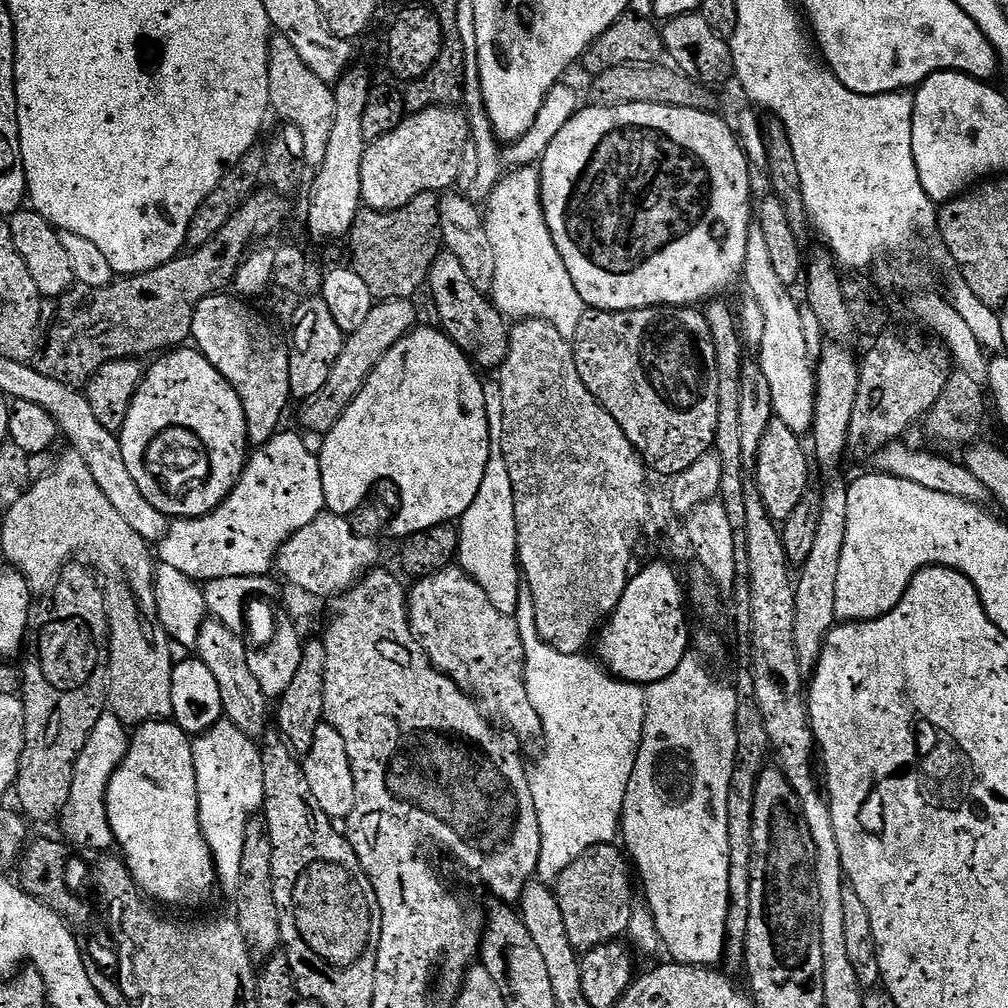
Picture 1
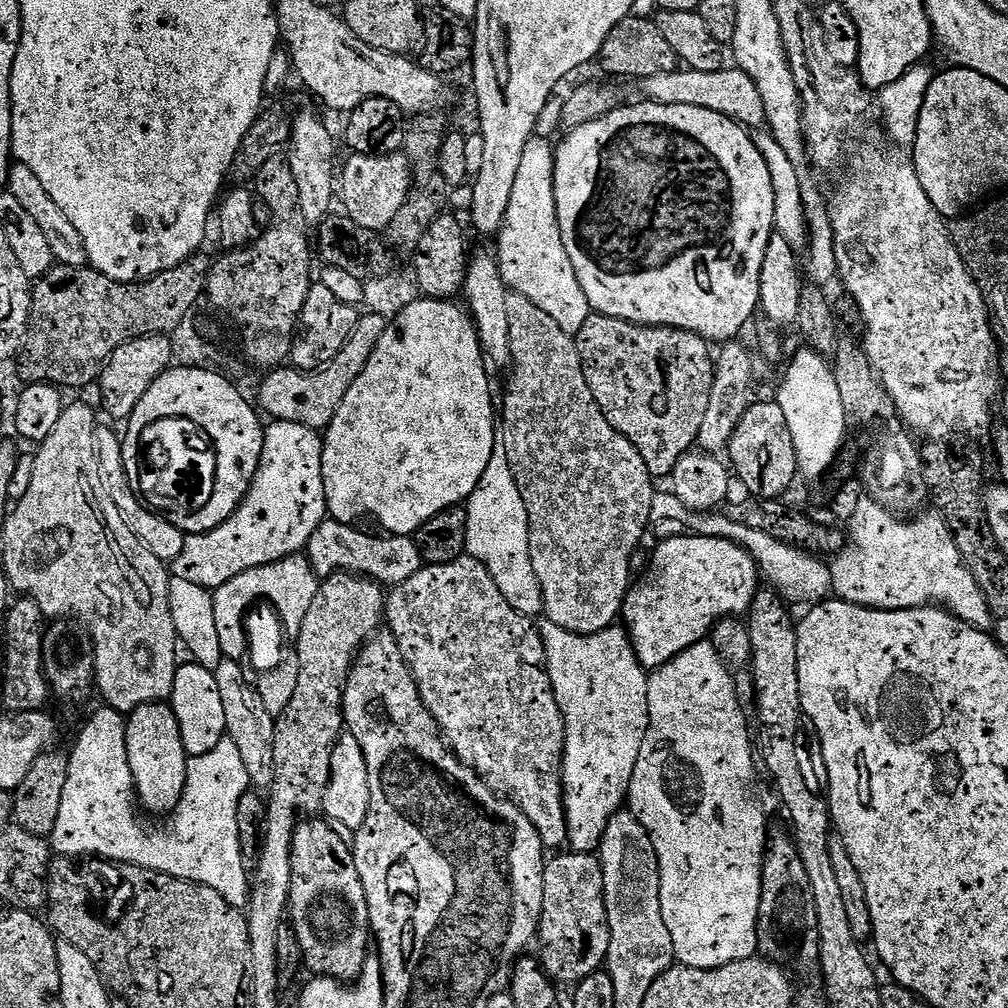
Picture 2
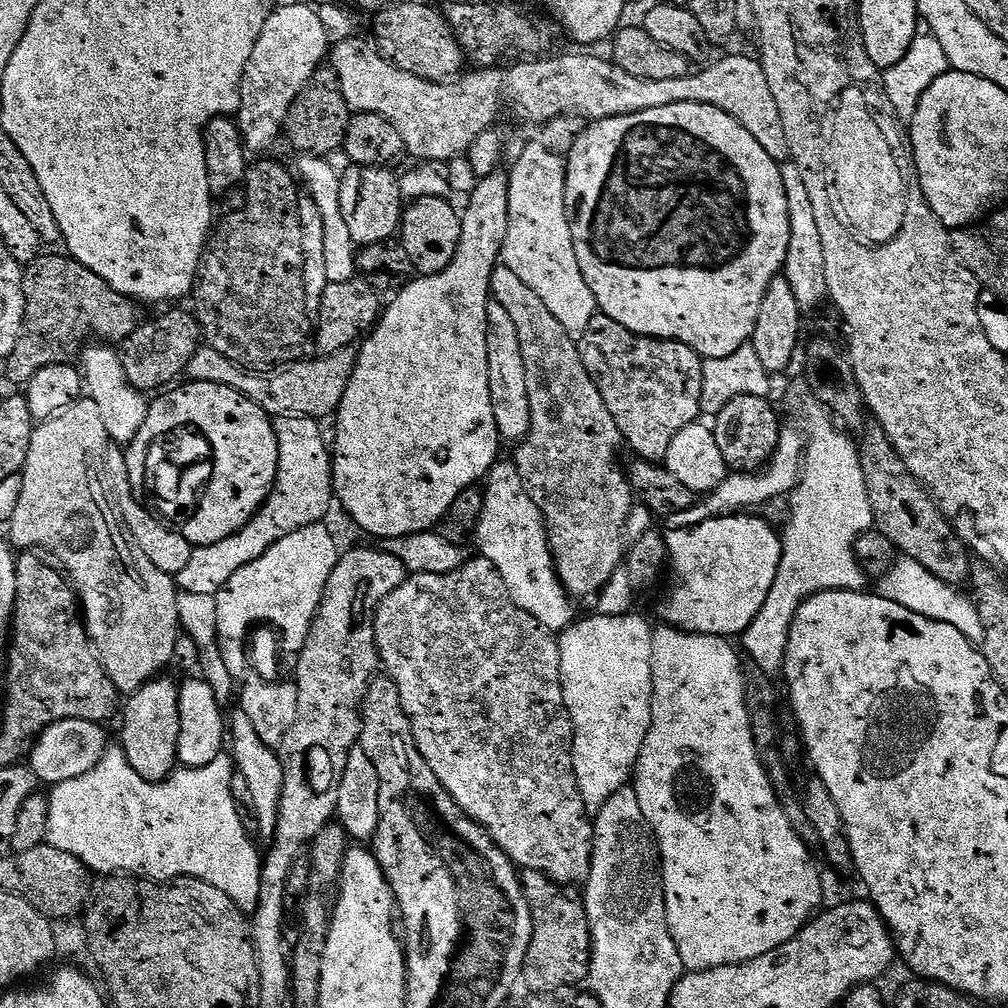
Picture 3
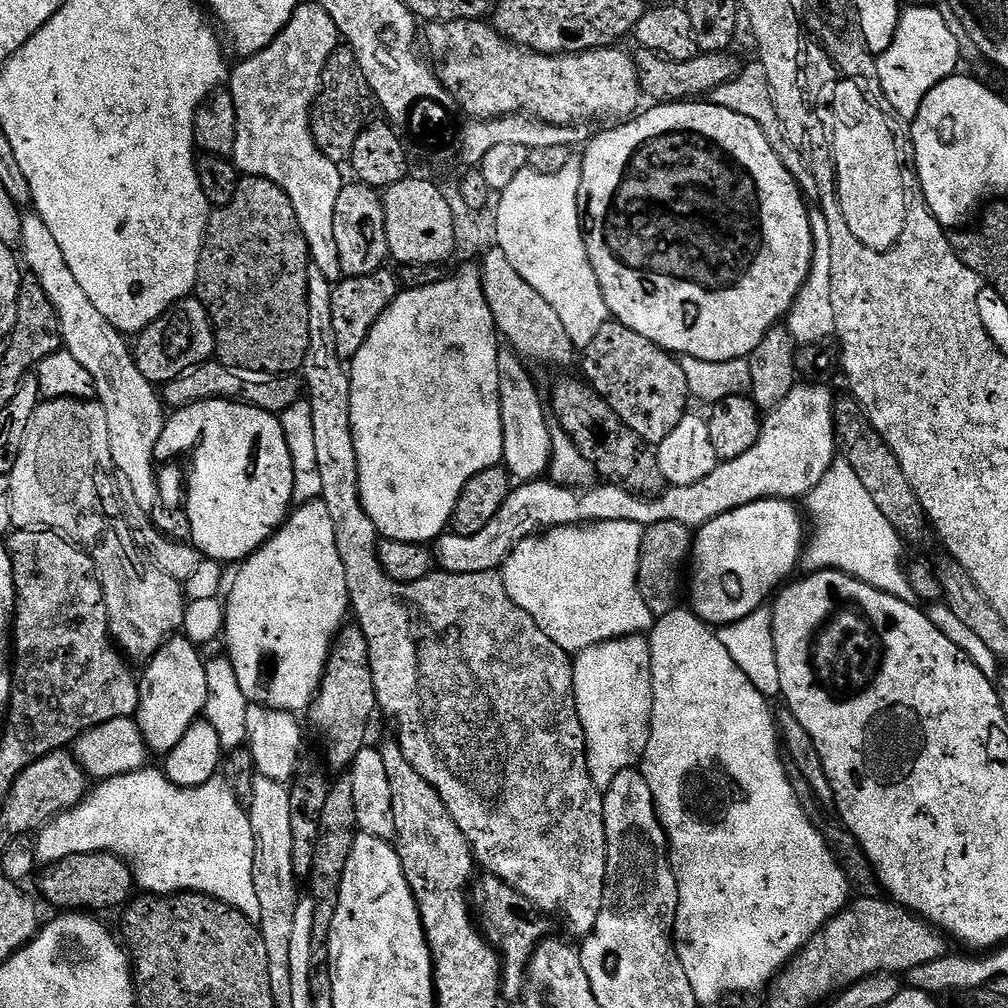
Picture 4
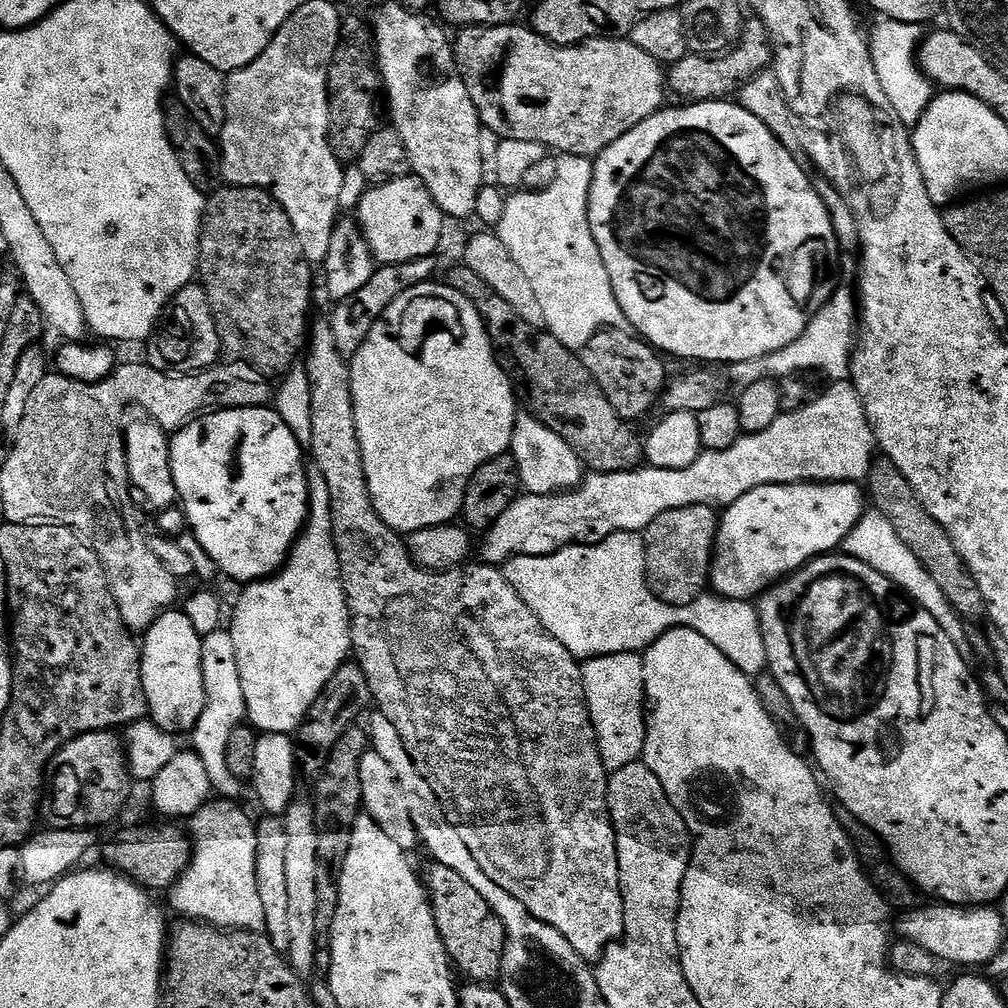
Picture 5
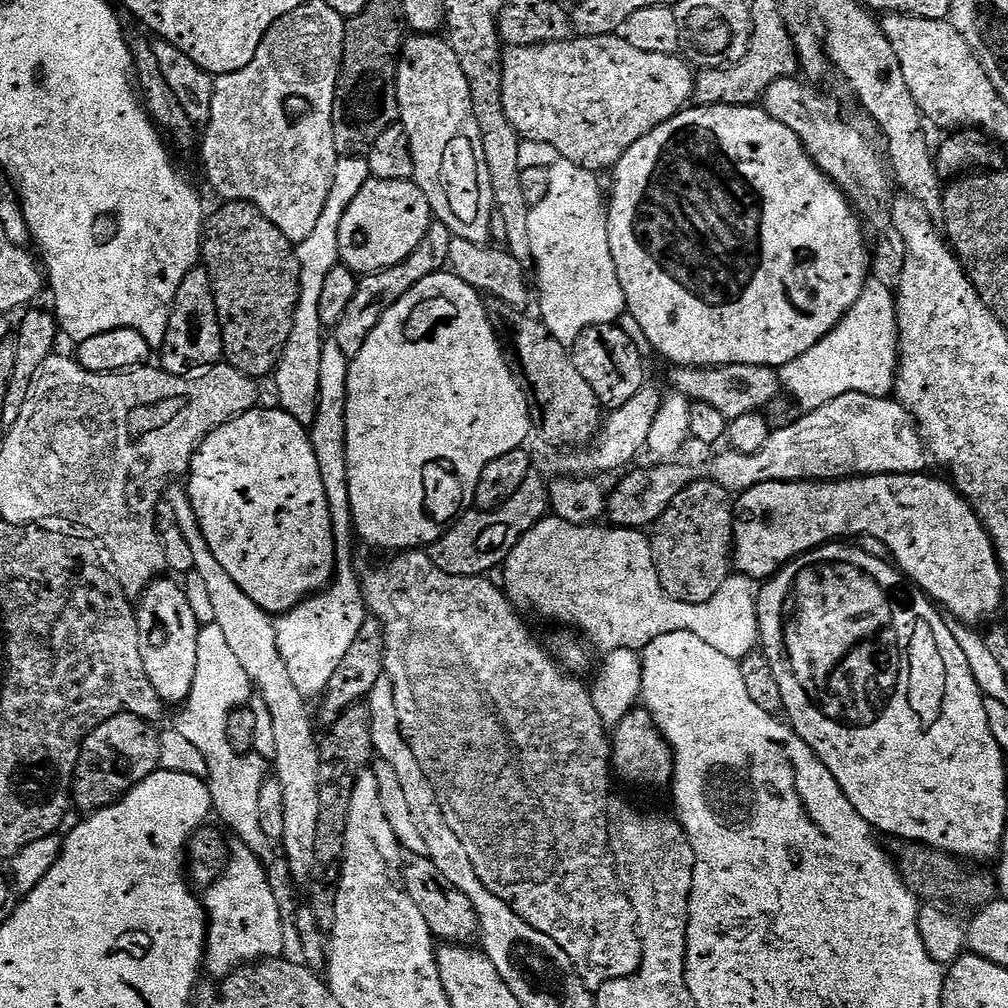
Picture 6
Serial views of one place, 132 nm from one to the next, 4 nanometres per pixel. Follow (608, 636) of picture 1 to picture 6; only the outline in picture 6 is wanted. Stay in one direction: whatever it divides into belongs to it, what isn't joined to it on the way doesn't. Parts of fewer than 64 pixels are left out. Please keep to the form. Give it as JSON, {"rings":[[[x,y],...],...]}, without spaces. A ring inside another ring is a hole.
{"rings":[[[909,474],[831,482],[775,480],[747,488],[734,504],[735,571],[763,582],[802,553],[823,544],[852,538],[848,536],[873,536],[884,544],[890,556],[892,552],[895,567],[953,621],[980,626],[1004,600],[1006,573],[1000,568],[984,523],[972,505],[944,480],[935,480],[932,474]]]}

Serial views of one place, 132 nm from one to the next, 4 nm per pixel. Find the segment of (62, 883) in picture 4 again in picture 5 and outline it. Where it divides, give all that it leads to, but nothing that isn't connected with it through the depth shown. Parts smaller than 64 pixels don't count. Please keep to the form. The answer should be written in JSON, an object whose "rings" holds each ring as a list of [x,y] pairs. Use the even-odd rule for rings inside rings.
{"rings":[[[136,828],[133,832],[124,832],[120,840],[112,840],[105,846],[103,863],[128,876],[141,888],[167,890],[190,863],[190,840],[181,832],[176,828]]]}

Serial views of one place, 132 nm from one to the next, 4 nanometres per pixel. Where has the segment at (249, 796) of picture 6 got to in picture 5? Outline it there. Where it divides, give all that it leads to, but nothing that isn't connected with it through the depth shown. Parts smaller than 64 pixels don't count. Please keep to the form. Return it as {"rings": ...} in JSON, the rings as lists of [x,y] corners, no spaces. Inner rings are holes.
{"rings":[[[228,630],[210,633],[202,639],[202,678],[206,690],[206,706],[202,710],[202,718],[198,718],[195,728],[190,733],[191,747],[196,755],[202,758],[202,766],[206,766],[206,774],[212,780],[213,793],[225,800],[239,801],[241,781],[227,769],[226,744],[236,727],[246,720],[248,707],[243,700],[241,675],[238,674],[237,651]]]}

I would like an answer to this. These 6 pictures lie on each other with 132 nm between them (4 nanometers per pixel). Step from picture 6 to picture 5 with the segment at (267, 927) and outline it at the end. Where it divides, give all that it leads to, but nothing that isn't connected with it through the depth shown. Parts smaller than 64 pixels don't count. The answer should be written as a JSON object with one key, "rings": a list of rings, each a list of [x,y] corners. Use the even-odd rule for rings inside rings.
{"rings":[[[216,798],[203,804],[187,821],[190,863],[175,884],[167,889],[167,907],[181,912],[181,917],[211,924],[213,928],[263,933],[266,914],[258,895],[256,824],[240,806],[231,800]]]}

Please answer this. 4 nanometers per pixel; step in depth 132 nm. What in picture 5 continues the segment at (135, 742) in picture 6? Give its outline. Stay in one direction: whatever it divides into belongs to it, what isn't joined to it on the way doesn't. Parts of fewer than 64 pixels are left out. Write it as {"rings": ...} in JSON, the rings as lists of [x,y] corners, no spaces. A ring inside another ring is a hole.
{"rings":[[[115,731],[87,732],[74,738],[66,746],[62,746],[52,757],[46,769],[46,791],[40,801],[39,815],[45,825],[52,828],[79,828],[81,830],[96,830],[99,824],[108,824],[116,820],[124,812],[128,799],[132,796],[134,777],[128,767],[126,744],[116,737]]]}

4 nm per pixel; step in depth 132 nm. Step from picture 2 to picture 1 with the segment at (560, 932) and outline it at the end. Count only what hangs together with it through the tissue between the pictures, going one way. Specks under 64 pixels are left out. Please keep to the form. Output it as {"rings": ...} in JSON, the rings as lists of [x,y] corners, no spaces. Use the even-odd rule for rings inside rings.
{"rings":[[[615,843],[599,844],[586,850],[582,858],[570,862],[570,866],[566,866],[566,870],[562,870],[560,877],[554,881],[554,891],[566,924],[567,937],[577,953],[583,954],[591,948],[619,941],[630,926],[634,907],[634,872],[629,857],[616,847]]]}

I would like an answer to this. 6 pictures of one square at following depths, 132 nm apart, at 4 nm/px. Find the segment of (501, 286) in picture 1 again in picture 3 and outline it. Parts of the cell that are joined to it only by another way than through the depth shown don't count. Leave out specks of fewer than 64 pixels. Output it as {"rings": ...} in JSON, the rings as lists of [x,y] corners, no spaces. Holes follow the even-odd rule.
{"rings":[[[532,142],[521,150],[516,165],[508,172],[510,226],[506,230],[502,264],[514,270],[514,274],[542,298],[546,310],[562,324],[562,330],[578,342],[598,309],[590,286],[586,286],[586,278],[582,278],[578,254],[574,254],[572,221],[564,201],[565,167],[565,157],[550,154],[539,142]]]}

